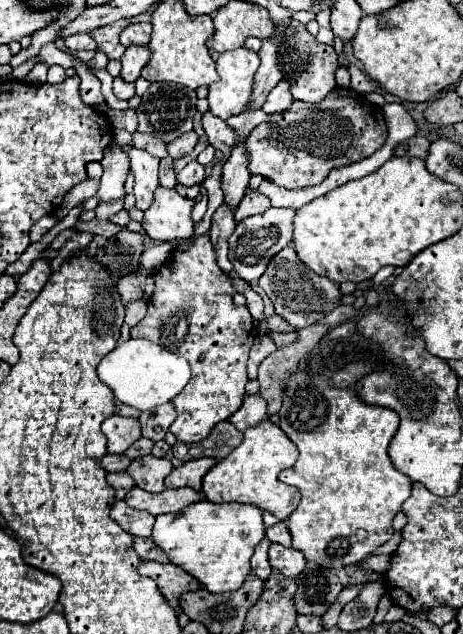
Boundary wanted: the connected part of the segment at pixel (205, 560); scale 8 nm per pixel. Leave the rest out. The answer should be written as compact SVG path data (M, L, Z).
M202 499L178 513L158 515L152 539L162 547L174 565L194 575L210 593L226 593L240 589L250 573L250 557L264 539L262 511L256 505L212 503Z

